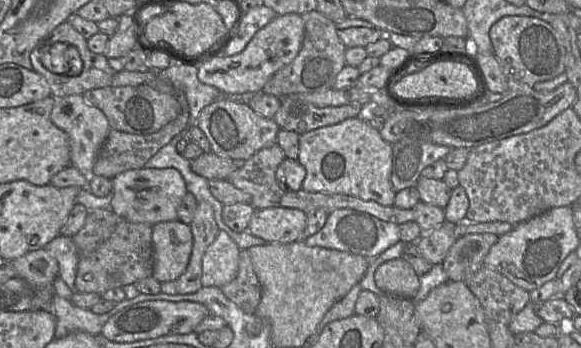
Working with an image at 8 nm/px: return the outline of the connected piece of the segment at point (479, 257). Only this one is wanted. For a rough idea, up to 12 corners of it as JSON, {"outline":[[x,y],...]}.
{"outline":[[499,236],[459,237],[442,262],[448,280],[465,281],[484,267]]}

